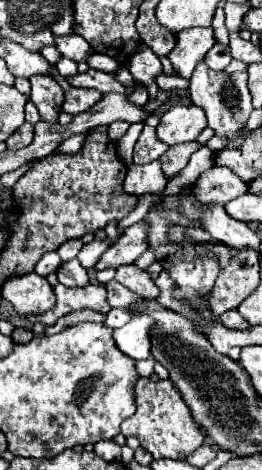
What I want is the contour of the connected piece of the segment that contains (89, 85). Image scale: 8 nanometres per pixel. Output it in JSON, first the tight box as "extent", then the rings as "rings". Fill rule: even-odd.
{"extent":[67,69,125,93],"rings":[[[89,69],[87,73],[77,73],[67,77],[67,83],[71,83],[73,87],[83,87],[83,89],[97,89],[99,93],[109,93],[109,91],[117,91],[123,93],[125,87],[121,83],[115,81],[113,75],[103,73],[103,71],[95,71]]]}

